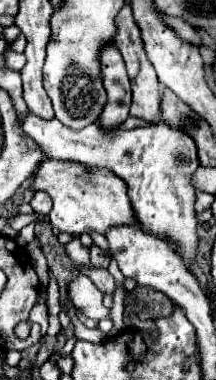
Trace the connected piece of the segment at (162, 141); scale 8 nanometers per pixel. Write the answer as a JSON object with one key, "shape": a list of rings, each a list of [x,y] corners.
{"shape":[[[20,115],[24,133],[36,141],[48,159],[76,161],[94,167],[106,167],[128,183],[128,195],[140,227],[146,233],[168,237],[178,243],[178,255],[188,265],[196,257],[196,213],[194,213],[194,187],[190,183],[192,171],[198,169],[198,155],[194,139],[172,129],[166,121],[152,123],[148,127],[136,127],[132,131],[104,131],[100,125],[92,123],[80,131],[64,127],[58,119],[44,121],[34,115]]]}

